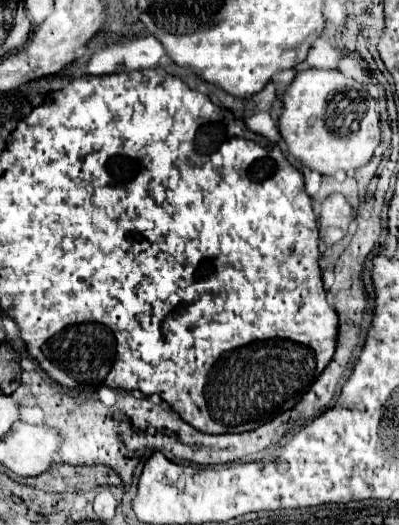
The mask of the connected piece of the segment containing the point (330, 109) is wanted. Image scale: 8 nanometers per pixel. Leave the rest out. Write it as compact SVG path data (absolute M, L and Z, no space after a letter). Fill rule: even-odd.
M311 68L311 70L297 72L295 80L283 94L283 112L279 116L277 128L289 152L305 168L315 170L323 176L333 176L337 170L349 172L365 166L371 160L375 148L379 146L379 118L375 112L375 100L365 92L363 84L345 78L339 70Z

